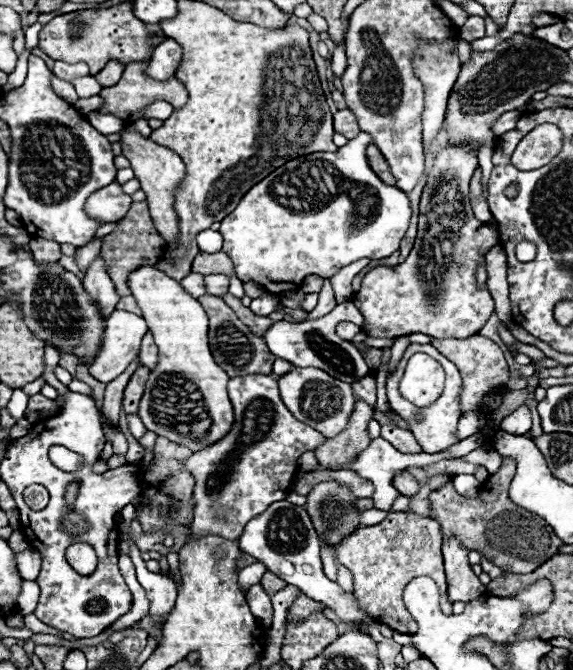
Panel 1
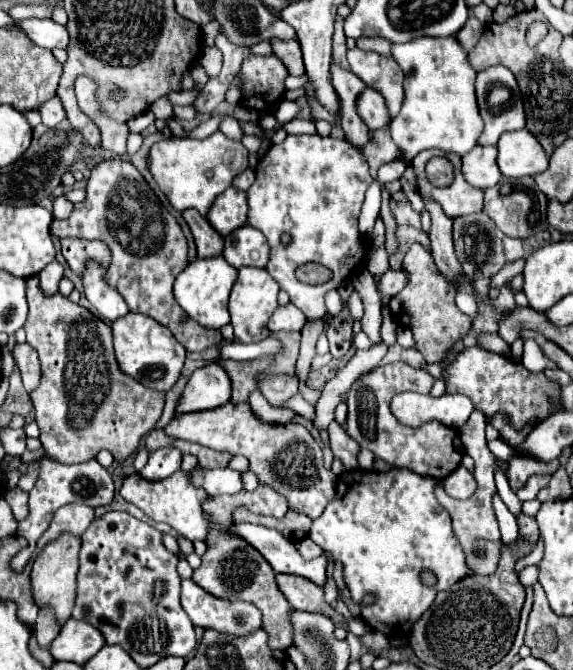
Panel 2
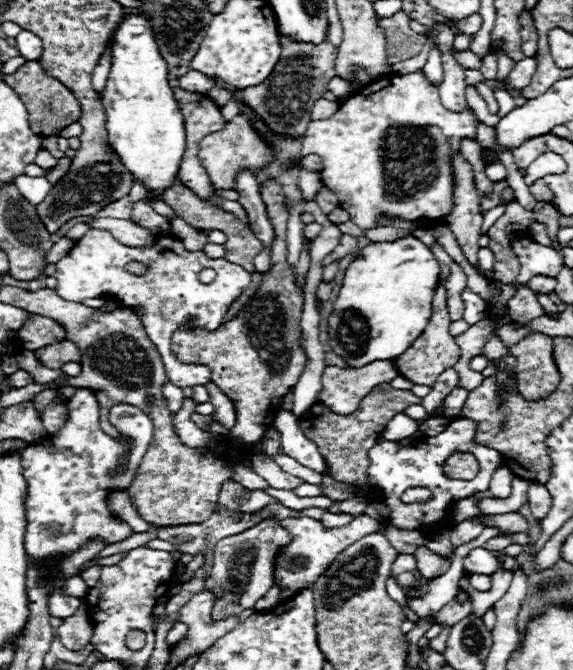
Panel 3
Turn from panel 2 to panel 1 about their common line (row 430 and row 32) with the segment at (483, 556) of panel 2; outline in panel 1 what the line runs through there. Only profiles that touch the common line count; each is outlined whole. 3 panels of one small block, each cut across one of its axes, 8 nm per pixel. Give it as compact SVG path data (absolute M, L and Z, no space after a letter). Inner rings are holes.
M470 16L466 20L464 26L460 26L460 38L462 40L476 40L476 38L482 38L484 36L484 18L480 16Z

